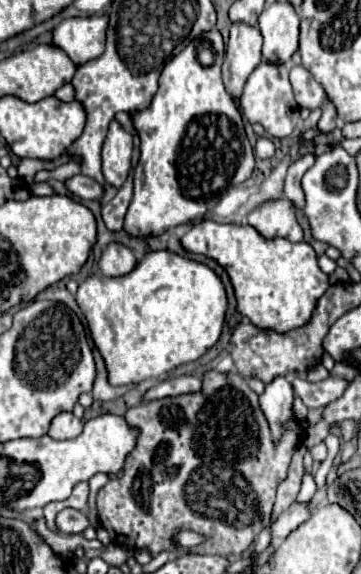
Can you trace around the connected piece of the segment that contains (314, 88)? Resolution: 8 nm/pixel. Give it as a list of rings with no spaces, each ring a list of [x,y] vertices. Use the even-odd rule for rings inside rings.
[[[303,66],[291,68],[291,86],[295,92],[295,100],[301,108],[315,110],[327,102],[327,94],[323,86]]]

